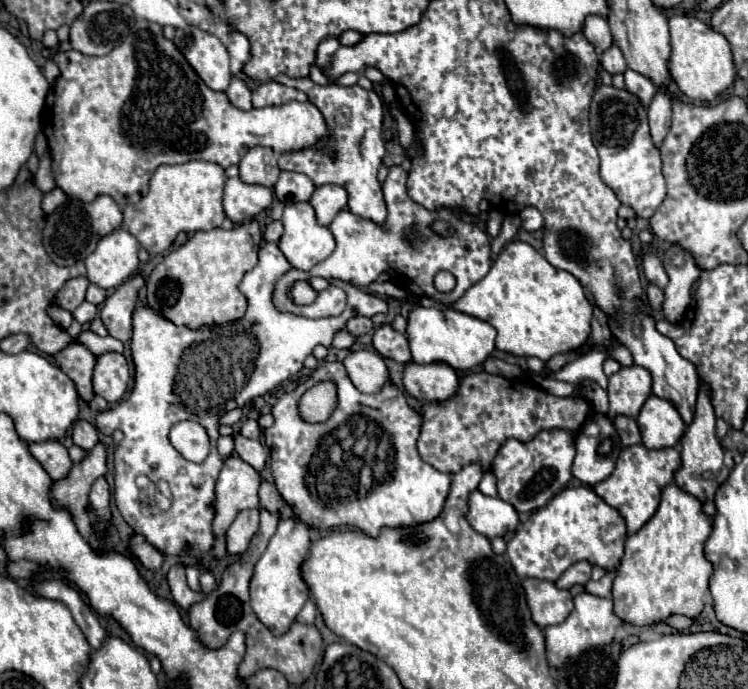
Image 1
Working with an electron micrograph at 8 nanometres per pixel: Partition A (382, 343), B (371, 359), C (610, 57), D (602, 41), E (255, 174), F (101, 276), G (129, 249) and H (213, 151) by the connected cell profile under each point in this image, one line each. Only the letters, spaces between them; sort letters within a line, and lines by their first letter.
A
B
C
D
E
F G
H

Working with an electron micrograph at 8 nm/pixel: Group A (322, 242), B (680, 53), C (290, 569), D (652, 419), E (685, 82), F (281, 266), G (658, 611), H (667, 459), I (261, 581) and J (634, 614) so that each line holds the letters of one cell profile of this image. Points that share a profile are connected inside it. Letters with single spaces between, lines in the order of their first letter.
A
B E
C I
D
F
G J
H

